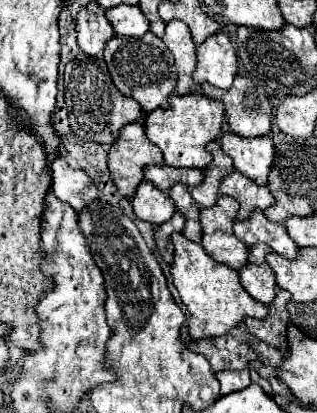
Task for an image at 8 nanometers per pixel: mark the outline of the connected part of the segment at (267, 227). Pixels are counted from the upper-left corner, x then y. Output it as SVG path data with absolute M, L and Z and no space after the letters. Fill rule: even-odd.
M262 210L252 212L252 216L246 222L234 222L234 234L246 244L268 244L276 254L294 260L298 256L298 244L286 234L284 224L270 222Z

